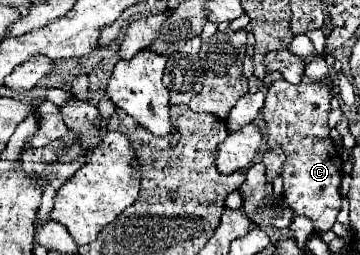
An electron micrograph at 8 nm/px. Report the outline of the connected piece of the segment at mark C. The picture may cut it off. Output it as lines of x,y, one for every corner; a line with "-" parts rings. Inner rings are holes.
284,79
274,81
266,93
264,103
264,123
268,133
268,145
280,145
286,161
282,169
284,179
284,199
296,215
312,219
318,233
332,229
336,215
342,207
342,197
338,193
342,179
342,157
330,139
328,113
330,113
330,91
324,83
298,83
292,85

